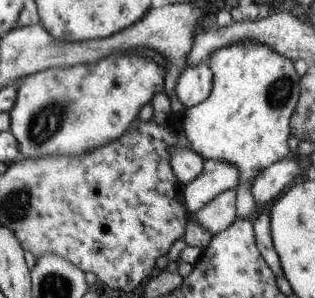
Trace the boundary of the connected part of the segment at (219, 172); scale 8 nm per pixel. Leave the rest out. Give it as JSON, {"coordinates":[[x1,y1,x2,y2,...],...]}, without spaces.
{"coordinates":[[204,160,203,172,191,182,184,185,183,192,186,197,186,205,189,205,192,214,210,203,214,197,223,191,234,190,239,184,241,171,236,164,224,160]]}

